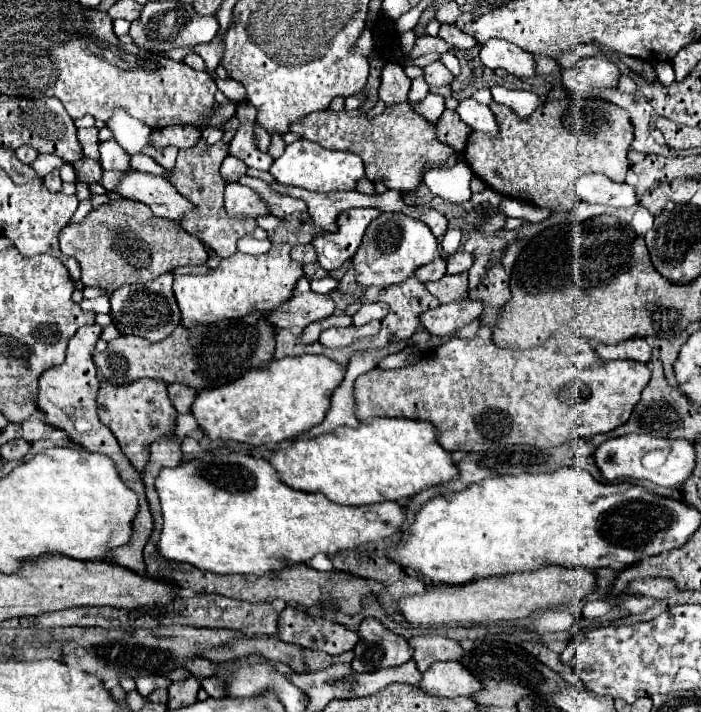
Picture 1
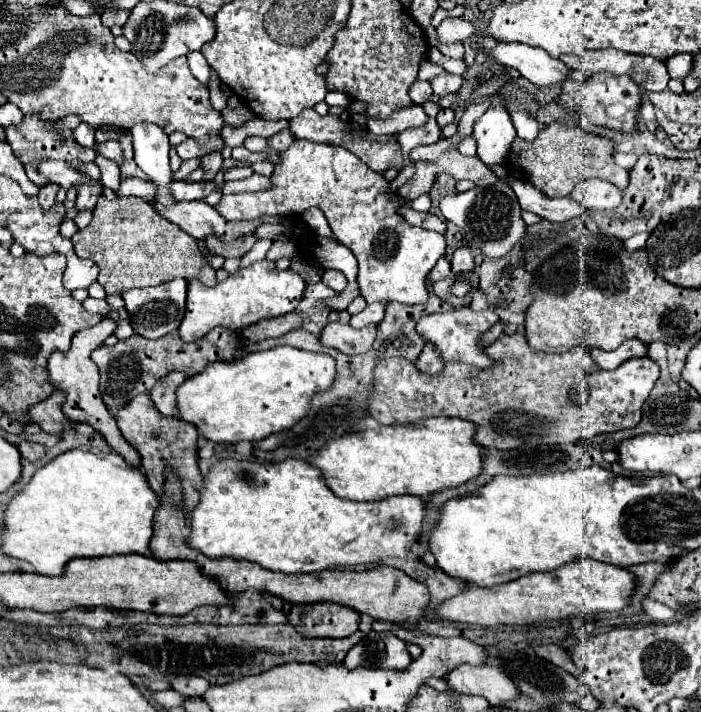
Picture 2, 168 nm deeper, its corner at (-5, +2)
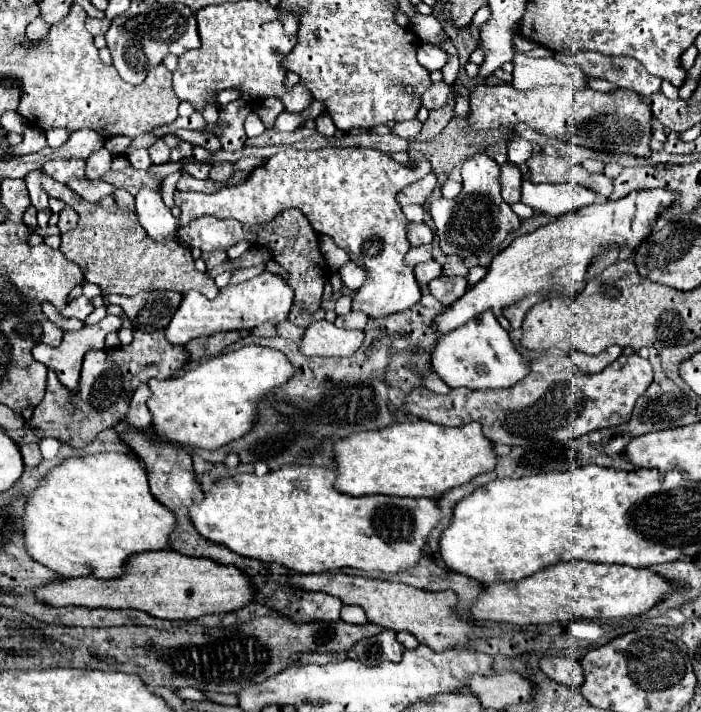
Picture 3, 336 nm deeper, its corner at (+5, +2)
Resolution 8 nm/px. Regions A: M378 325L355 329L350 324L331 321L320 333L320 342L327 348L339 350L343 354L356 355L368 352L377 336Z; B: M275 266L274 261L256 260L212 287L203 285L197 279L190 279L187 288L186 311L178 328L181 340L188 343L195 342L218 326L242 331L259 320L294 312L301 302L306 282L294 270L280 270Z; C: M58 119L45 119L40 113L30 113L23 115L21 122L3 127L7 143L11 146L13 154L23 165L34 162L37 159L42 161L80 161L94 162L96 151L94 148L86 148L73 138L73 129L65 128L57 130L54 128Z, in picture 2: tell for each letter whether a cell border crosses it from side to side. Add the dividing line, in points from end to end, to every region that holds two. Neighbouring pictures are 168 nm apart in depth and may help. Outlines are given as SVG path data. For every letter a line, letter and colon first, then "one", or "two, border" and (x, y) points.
A: one
B: one
C: one

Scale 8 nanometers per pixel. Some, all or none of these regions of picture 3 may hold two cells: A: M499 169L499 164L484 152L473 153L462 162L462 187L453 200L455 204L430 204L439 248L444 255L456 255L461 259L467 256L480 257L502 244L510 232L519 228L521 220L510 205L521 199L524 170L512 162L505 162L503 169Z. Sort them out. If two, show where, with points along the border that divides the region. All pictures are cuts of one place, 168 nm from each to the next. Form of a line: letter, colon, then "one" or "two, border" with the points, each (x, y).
A: two, border (502, 170), (499, 174), (501, 196), (509, 205)

